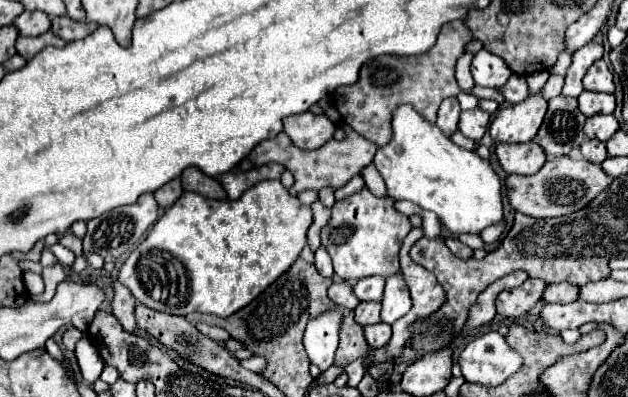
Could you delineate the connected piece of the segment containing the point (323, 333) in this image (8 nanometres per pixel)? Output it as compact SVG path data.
M329 309L321 313L321 317L317 315L307 323L303 345L311 363L315 363L321 371L327 371L333 365L341 321L343 315L337 309Z

